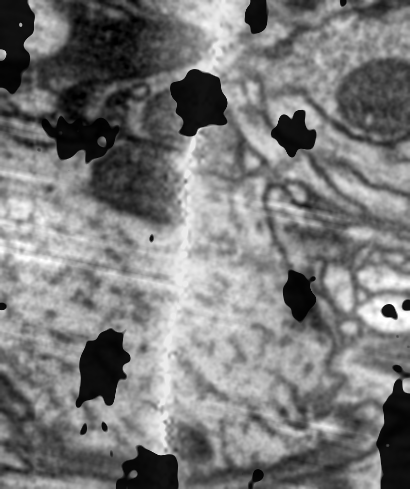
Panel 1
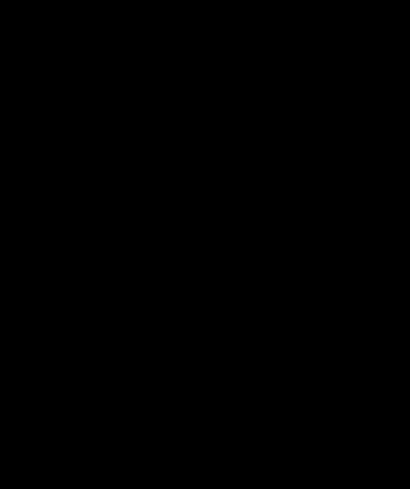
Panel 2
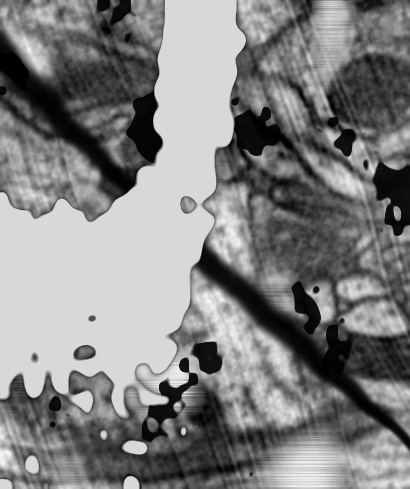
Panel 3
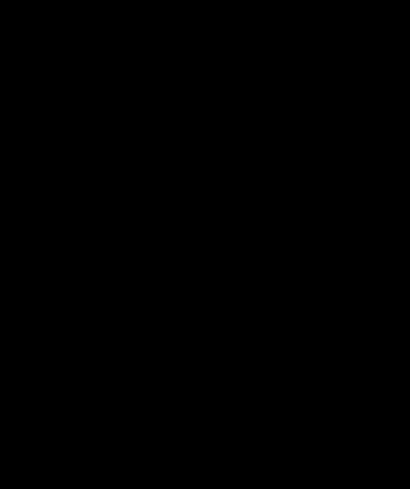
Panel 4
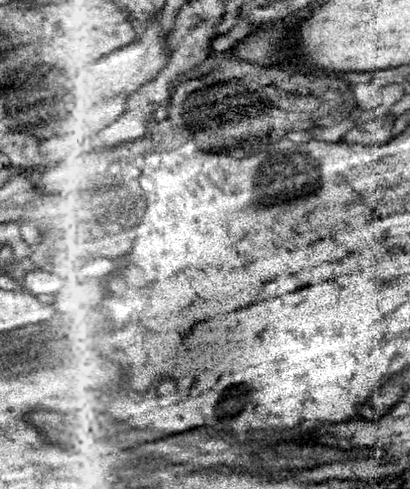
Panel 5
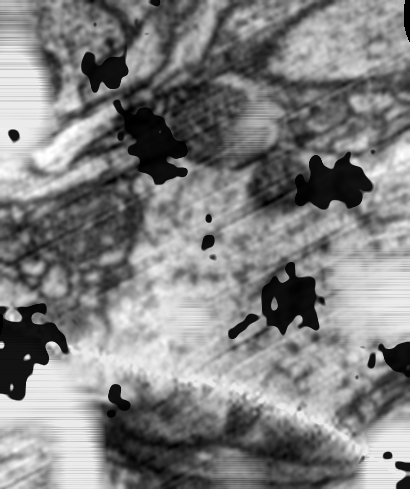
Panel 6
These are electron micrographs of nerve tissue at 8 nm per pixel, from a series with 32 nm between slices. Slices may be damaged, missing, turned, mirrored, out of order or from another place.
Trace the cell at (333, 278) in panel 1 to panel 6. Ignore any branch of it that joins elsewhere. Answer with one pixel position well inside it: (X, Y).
(55, 284)

